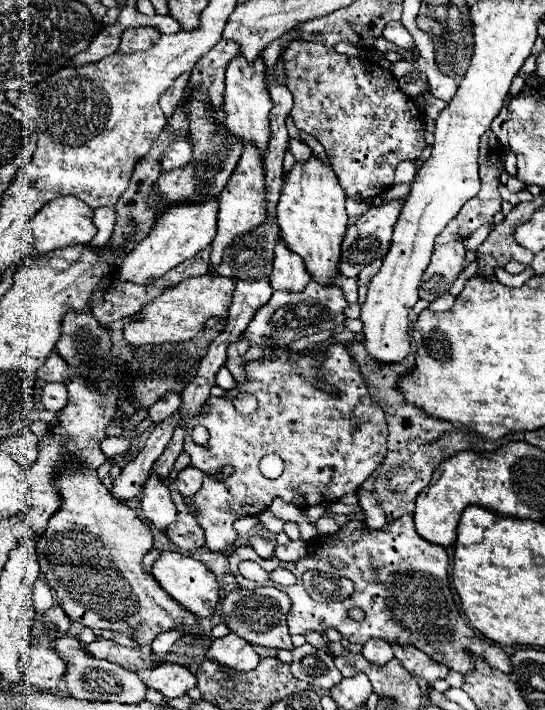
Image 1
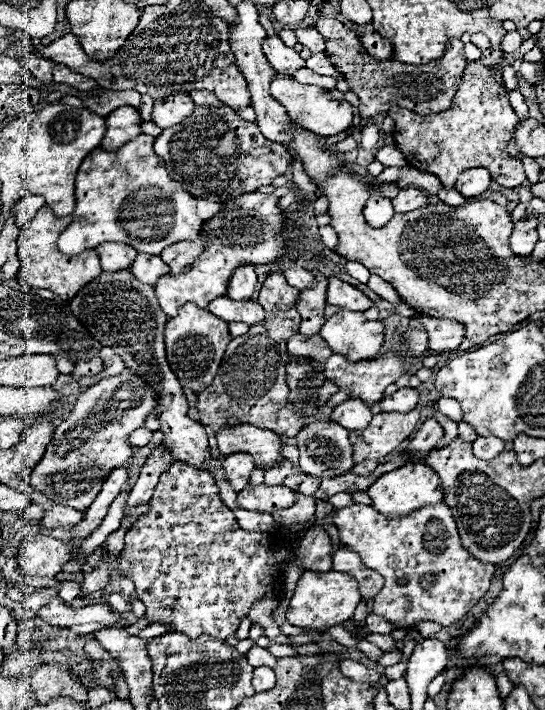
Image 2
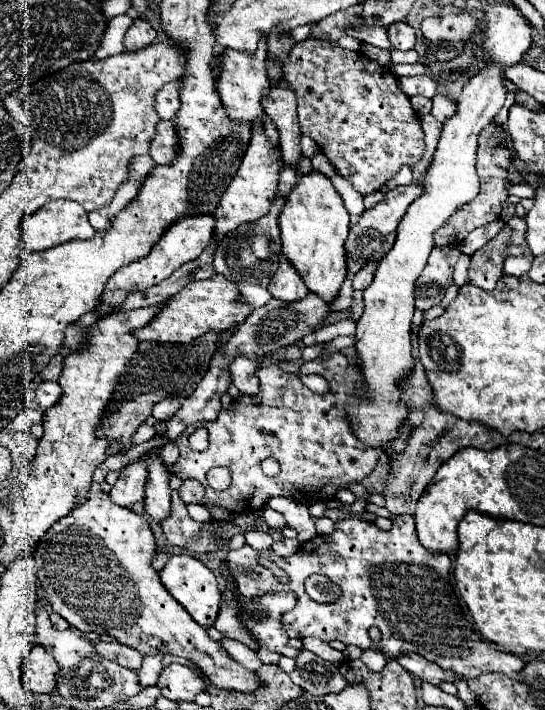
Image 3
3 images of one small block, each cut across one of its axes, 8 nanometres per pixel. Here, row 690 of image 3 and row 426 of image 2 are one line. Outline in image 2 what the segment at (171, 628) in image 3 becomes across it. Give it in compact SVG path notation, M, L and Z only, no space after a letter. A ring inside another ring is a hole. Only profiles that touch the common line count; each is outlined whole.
M242 424L238 428L224 428L216 434L216 440L222 454L228 456L232 452L246 452L262 470L270 470L274 468L274 464L284 460L284 454L280 450L286 444L274 432L250 424Z

